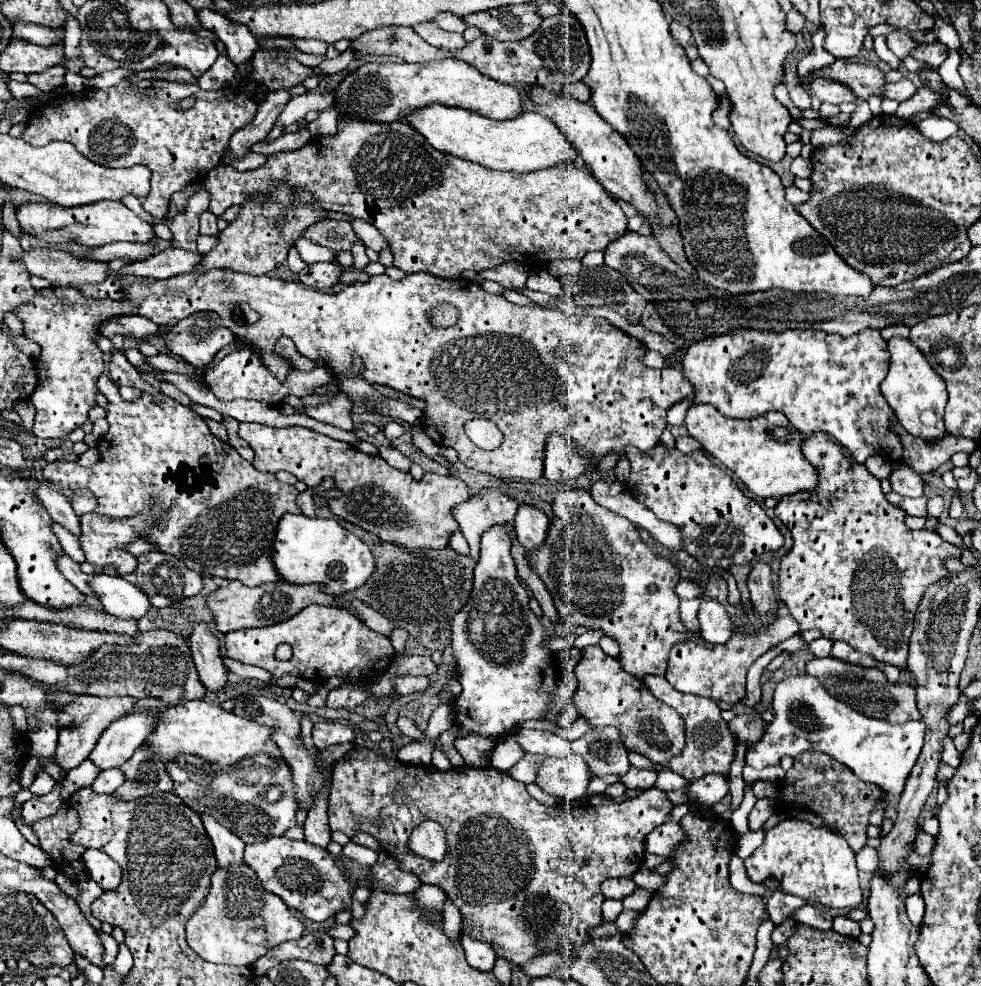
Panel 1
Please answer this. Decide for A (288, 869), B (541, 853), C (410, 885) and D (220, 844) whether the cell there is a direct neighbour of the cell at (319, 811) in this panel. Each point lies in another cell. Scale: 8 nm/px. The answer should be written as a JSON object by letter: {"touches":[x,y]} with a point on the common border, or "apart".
{"A":{"touches":[313,844]},"B":{"touches":[328,814]},"C":"apart","D":"apart"}

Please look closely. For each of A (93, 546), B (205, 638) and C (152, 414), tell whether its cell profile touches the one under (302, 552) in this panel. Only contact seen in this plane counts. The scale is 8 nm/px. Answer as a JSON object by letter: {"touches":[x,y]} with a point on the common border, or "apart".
{"A":"apart","B":"apart","C":{"touches":[273,538]}}

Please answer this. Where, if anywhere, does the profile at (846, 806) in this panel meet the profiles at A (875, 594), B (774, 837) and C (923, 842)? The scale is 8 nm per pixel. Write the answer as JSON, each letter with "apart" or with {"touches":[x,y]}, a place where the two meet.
{"A":"apart","B":{"touches":[842,837]},"C":"apart"}

